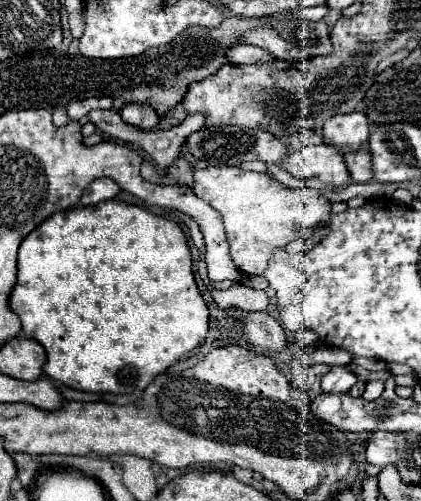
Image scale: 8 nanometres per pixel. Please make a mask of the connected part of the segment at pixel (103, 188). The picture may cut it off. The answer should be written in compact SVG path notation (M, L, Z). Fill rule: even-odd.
M102 177L102 179L96 179L92 181L86 191L82 193L82 205L96 205L100 201L108 201L108 199L114 199L118 195L120 187L108 179L108 177Z

